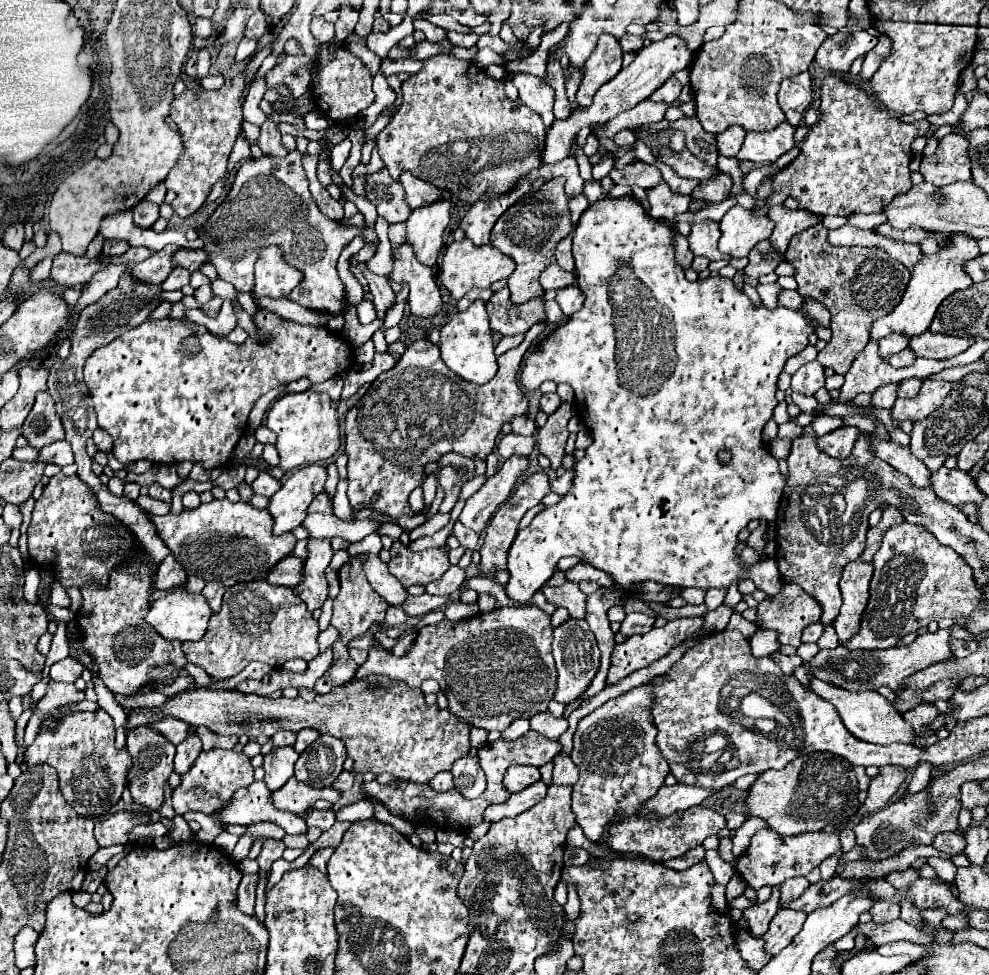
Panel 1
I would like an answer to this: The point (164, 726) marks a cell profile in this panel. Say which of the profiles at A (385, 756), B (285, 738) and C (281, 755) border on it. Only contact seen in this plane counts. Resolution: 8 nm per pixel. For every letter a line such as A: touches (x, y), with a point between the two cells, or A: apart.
A: touches (174, 717)
B: apart
C: apart

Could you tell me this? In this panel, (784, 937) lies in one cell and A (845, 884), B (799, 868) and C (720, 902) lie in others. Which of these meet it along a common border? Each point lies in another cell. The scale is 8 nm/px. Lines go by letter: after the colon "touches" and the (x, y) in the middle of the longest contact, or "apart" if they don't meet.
A: touches (793, 909)
B: apart
C: apart

